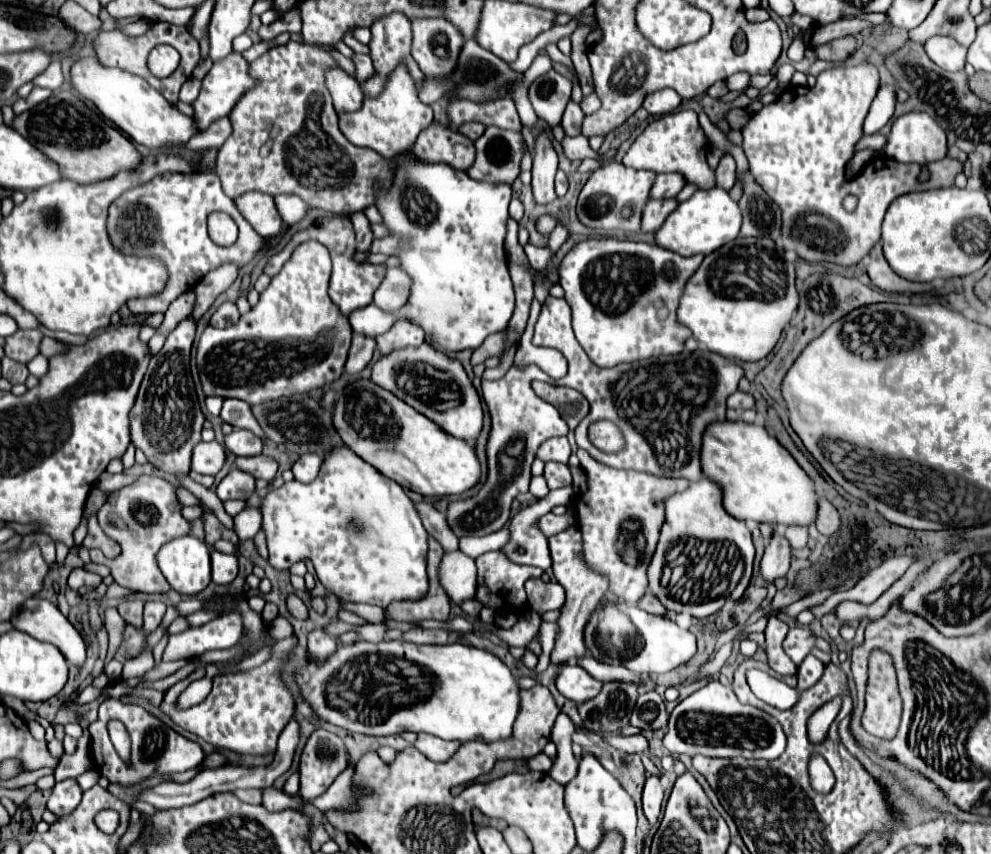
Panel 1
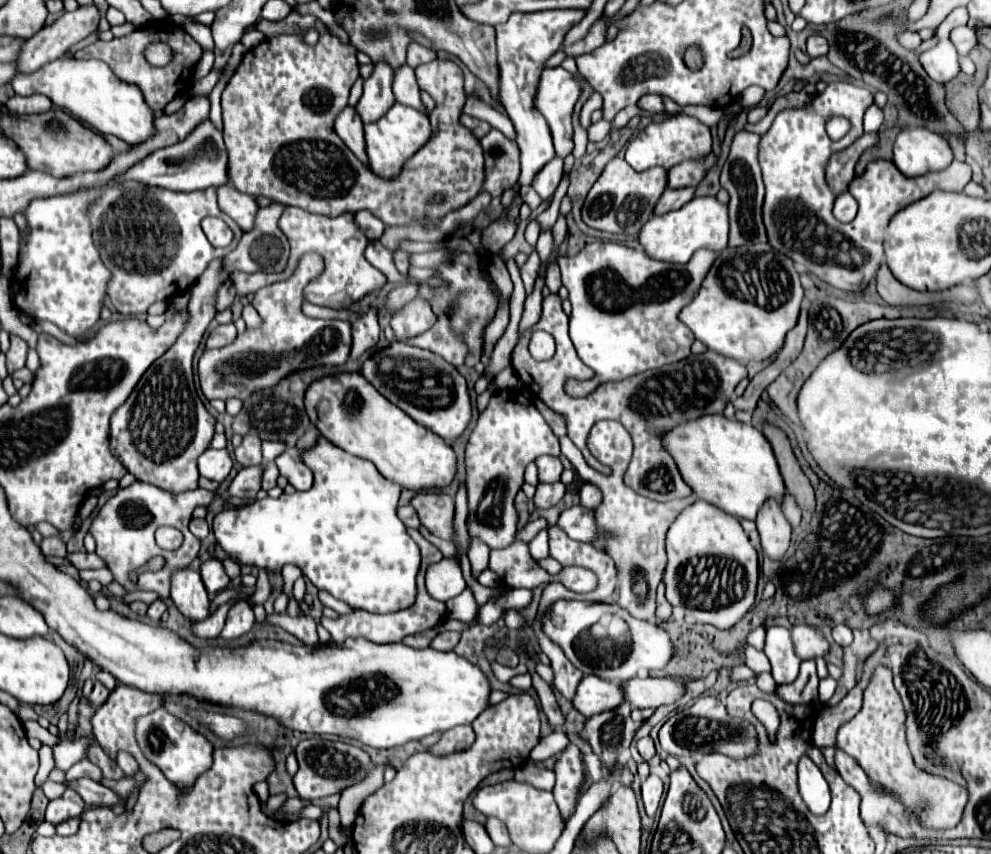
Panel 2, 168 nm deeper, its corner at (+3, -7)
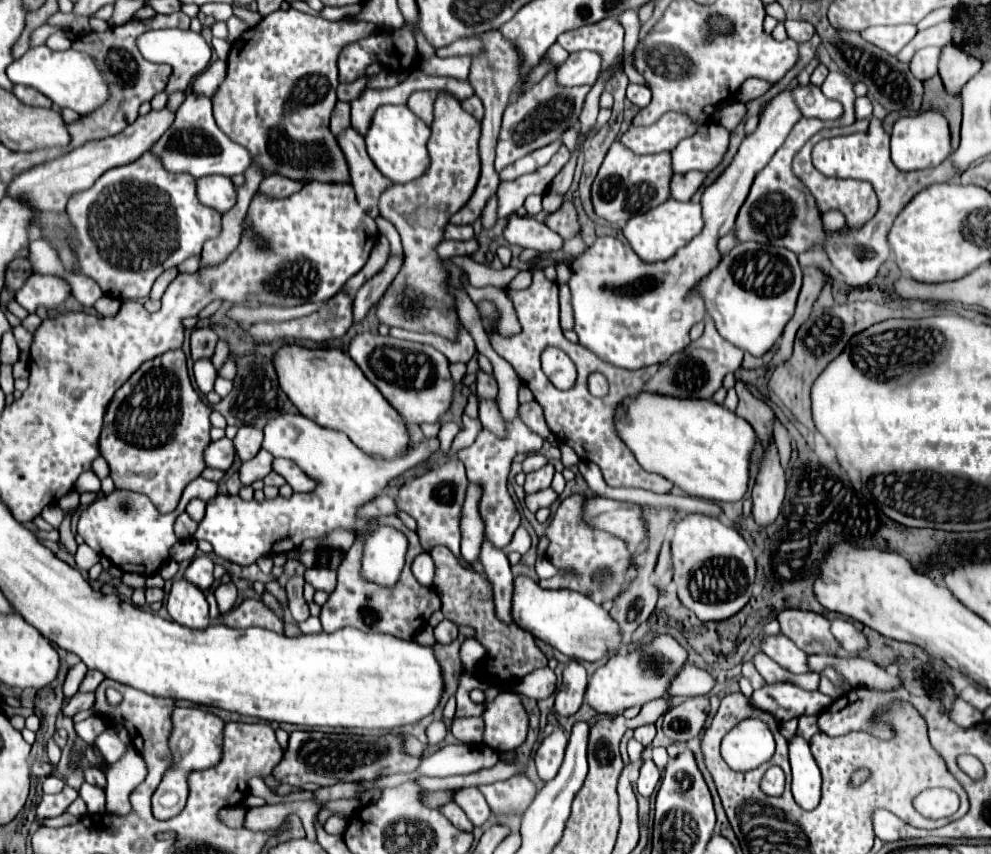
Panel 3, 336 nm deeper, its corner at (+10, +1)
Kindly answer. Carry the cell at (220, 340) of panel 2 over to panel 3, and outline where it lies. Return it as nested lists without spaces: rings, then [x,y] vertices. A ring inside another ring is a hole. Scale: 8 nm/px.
[[[209,327],[195,329],[191,333],[191,357],[193,357],[193,361],[195,359],[211,359],[217,341],[219,341],[219,337]]]

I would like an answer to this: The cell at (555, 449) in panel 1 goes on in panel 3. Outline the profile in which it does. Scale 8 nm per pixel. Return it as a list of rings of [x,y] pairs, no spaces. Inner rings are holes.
[[[545,465],[543,469],[539,471],[533,471],[533,473],[527,473],[527,479],[525,479],[525,493],[533,493],[533,491],[541,491],[541,489],[547,489],[551,485],[551,479],[553,479],[553,465]]]

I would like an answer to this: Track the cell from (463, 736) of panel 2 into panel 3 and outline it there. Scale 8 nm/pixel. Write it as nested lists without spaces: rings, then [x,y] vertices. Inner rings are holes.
[[[461,717],[451,725],[451,733],[461,743],[481,743],[483,741],[483,719],[481,717]]]

